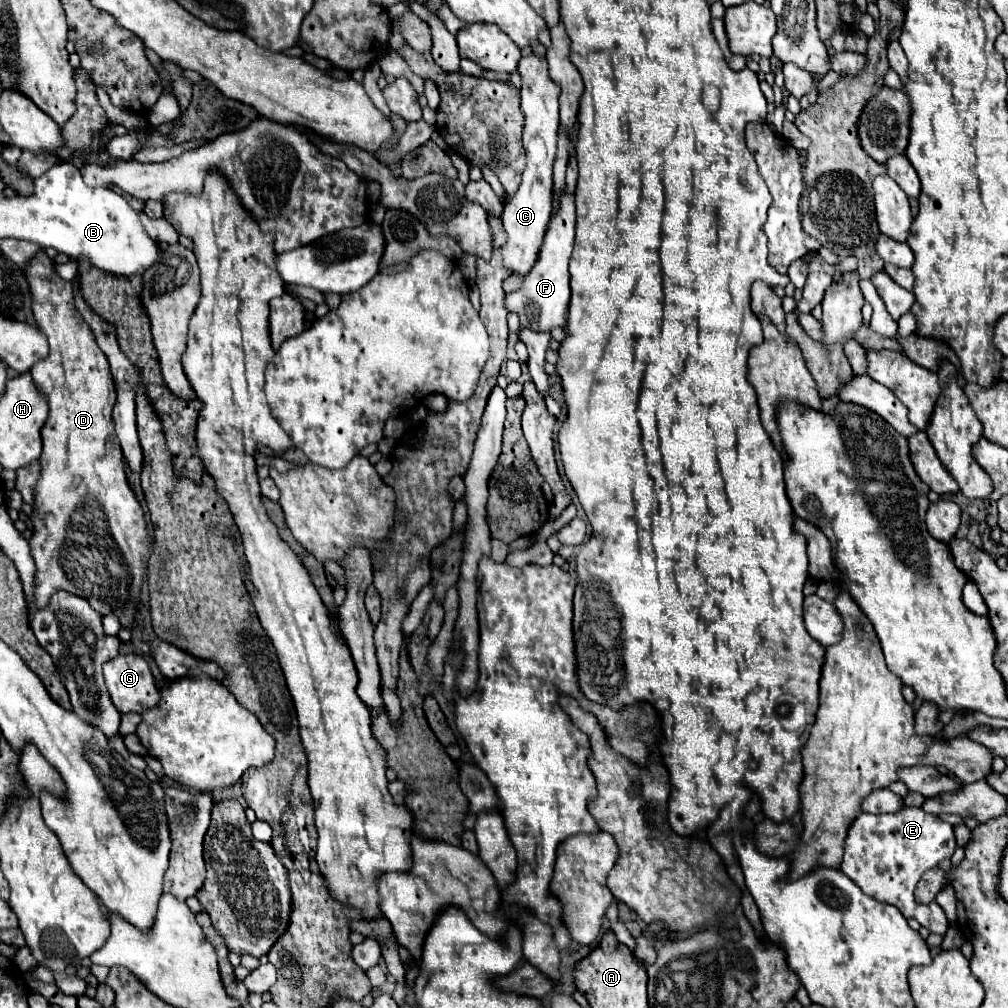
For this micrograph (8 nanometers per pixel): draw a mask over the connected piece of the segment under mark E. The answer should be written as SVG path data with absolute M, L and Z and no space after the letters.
M902 806L896 814L866 814L852 820L846 836L844 860L840 870L852 878L864 894L896 906L906 918L916 918L934 934L946 934L948 920L936 904L918 904L914 890L922 874L948 860L956 850L954 826L916 806Z

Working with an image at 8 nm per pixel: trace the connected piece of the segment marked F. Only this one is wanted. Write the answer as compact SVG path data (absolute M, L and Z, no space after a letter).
M564 192L560 200L560 212L552 216L544 244L538 254L538 262L534 270L524 278L524 286L514 294L506 294L506 308L508 312L516 312L520 316L520 326L532 332L552 332L554 328L566 326L568 304L570 304L570 276L568 276L568 262L574 246L574 196Z

